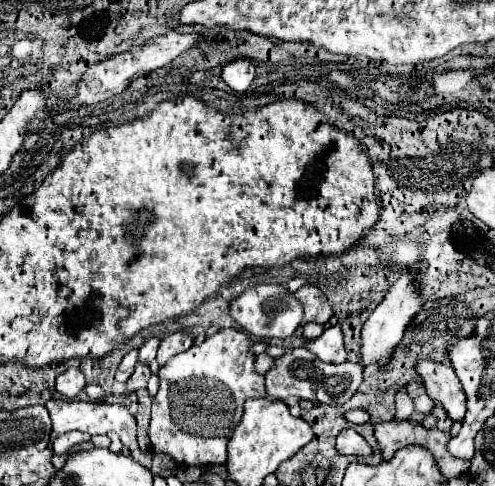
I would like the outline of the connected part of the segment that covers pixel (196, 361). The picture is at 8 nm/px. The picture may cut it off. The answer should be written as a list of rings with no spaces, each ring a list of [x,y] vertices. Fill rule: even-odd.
[[[235,328],[219,330],[203,344],[191,346],[187,352],[173,356],[159,368],[159,392],[151,406],[149,440],[155,454],[167,454],[177,466],[215,466],[227,460],[227,442],[241,420],[243,402],[247,398],[265,398],[265,376],[255,372],[255,354],[251,352],[253,340]]]

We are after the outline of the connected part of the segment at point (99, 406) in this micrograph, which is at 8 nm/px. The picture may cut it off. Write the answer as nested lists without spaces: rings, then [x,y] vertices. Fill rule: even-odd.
[[[49,400],[47,410],[51,414],[53,420],[53,432],[51,432],[51,440],[59,438],[61,434],[67,434],[71,430],[79,430],[79,432],[87,432],[87,434],[107,434],[107,432],[115,432],[123,446],[127,446],[131,451],[131,457],[141,465],[151,470],[152,455],[140,452],[137,444],[137,422],[133,418],[133,414],[127,410],[127,406],[123,404],[107,404],[107,402],[81,402],[81,400]]]

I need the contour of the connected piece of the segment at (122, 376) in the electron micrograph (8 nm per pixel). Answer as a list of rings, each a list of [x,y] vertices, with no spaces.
[[[131,350],[131,352],[127,352],[127,354],[123,356],[123,360],[121,360],[119,368],[117,368],[115,380],[117,380],[117,382],[127,382],[129,376],[133,374],[133,370],[135,370],[135,364],[137,364],[137,350]]]

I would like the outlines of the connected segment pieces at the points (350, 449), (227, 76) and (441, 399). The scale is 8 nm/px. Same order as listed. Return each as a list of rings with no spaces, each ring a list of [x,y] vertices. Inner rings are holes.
[[[343,430],[337,436],[337,452],[339,454],[359,454],[359,456],[367,456],[367,454],[371,454],[371,448],[365,442],[365,438],[361,438],[355,430]]]
[[[245,58],[233,60],[233,62],[223,66],[221,78],[231,90],[245,92],[249,88],[249,84],[253,82],[253,78],[255,78],[255,66],[253,66],[251,60],[245,60]]]
[[[417,360],[415,370],[423,380],[427,394],[433,402],[439,402],[451,416],[451,420],[463,420],[465,416],[465,392],[449,362]]]

